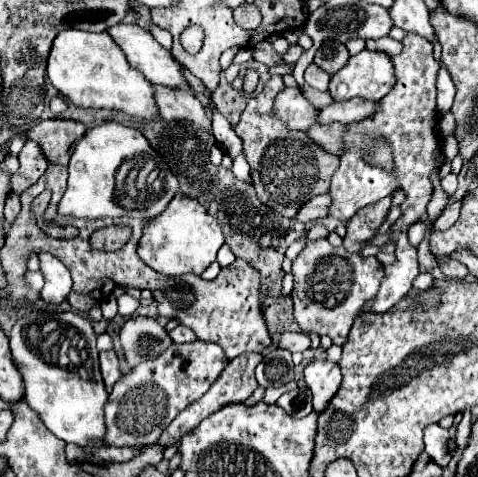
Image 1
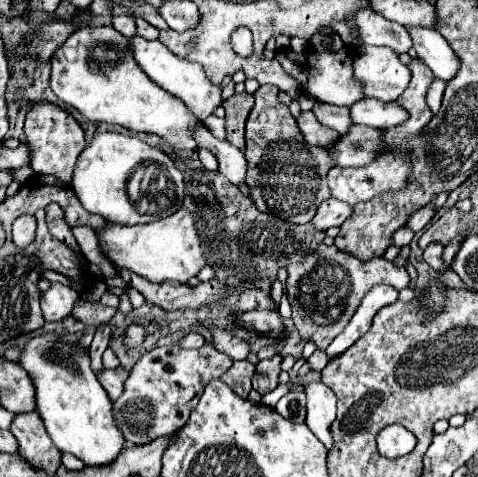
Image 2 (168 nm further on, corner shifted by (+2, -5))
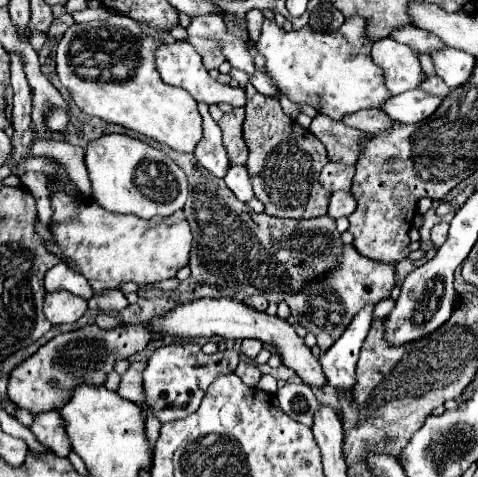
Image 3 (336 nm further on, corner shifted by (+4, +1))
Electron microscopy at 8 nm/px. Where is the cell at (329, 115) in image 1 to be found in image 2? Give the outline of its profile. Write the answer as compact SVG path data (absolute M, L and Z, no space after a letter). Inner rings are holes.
M362 98L354 106L350 106L352 124L370 126L370 128L386 128L408 118L406 110L398 106L398 102L382 102L376 98Z

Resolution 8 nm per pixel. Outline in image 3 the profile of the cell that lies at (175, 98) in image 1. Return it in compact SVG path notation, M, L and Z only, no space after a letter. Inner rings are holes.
M230 166L224 182L226 182L226 186L236 194L236 198L238 198L240 202L250 202L250 200L254 198L252 184L250 184L250 176L248 176L246 168Z

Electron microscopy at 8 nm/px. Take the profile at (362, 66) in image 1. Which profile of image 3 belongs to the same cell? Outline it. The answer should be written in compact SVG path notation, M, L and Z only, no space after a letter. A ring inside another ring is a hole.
M392 38L376 40L372 46L372 58L382 66L386 86L392 94L414 90L426 80L426 74L422 72L418 60L418 52Z

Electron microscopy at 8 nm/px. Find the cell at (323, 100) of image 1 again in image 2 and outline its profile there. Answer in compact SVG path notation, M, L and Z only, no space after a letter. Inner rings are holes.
M316 102L314 108L312 108L312 112L314 112L314 116L316 116L322 124L334 128L334 130L340 132L340 134L346 134L346 130L352 126L348 108L332 106L332 104L326 104L326 102Z

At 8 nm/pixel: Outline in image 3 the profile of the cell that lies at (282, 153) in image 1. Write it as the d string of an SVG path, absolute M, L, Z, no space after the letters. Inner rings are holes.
M252 84L244 86L246 92L246 120L242 126L248 146L248 172L256 198L266 206L266 214L278 218L318 218L328 214L330 192L320 188L320 170L328 164L324 146L314 134L304 130L282 112L278 100L260 94ZM292 152L292 154L290 154ZM292 156L292 162L288 162Z

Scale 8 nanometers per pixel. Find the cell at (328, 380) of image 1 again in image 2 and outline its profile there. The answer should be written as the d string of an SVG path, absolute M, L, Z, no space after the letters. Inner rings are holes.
M312 380L304 386L304 394L308 398L308 414L306 426L316 434L326 448L332 448L330 438L330 422L336 418L336 394L320 380Z

